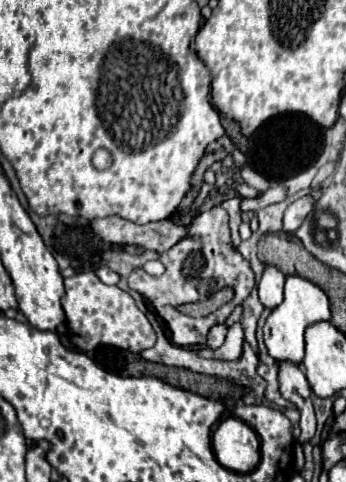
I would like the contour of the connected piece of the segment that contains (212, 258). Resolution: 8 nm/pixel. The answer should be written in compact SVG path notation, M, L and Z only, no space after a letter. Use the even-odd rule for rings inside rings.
M214 206L208 212L198 214L188 226L188 236L182 238L178 244L174 244L170 250L160 254L160 262L166 266L166 272L162 276L150 276L142 268L134 270L128 276L128 286L136 292L140 292L156 310L156 314L166 322L170 330L170 340L176 346L196 346L196 344L206 344L208 330L216 324L222 324L230 312L242 304L250 290L254 288L254 272L250 264L242 258L242 254L232 246L230 238L230 226L228 226L228 214L224 208ZM232 286L234 288L234 298L226 302L222 308L216 312L204 316L204 318L192 318L184 316L176 310L176 304L182 302L198 302L214 294L216 290Z

